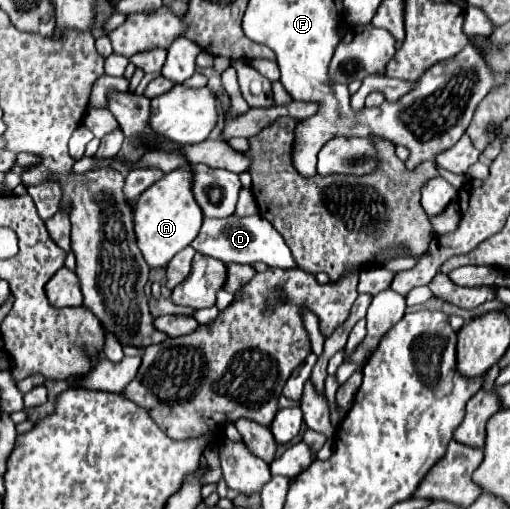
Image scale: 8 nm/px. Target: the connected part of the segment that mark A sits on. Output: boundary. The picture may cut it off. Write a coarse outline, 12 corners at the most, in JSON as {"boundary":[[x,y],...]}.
{"boundary":[[188,165],[134,203],[150,269],[194,241],[202,211]]}

